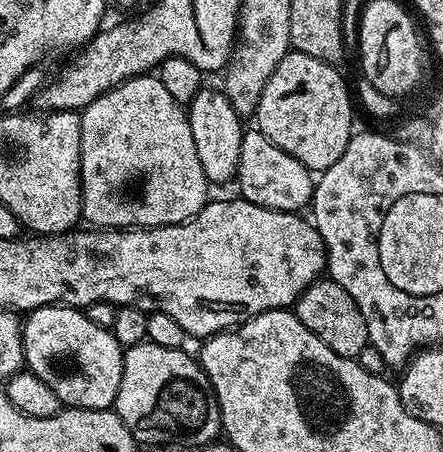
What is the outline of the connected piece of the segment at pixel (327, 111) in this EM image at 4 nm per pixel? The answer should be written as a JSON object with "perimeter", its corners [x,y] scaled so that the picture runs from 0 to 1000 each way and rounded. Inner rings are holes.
{"perimeter":[[[652,111],[600,181],[578,237],[573,272],[585,292],[707,385],[754,367],[799,299],[799,221],[763,153],[700,119]]]}

